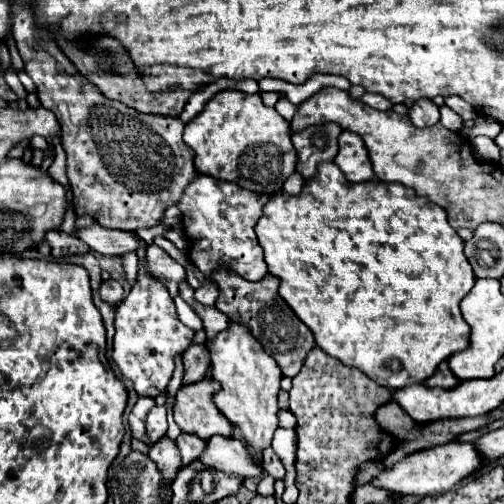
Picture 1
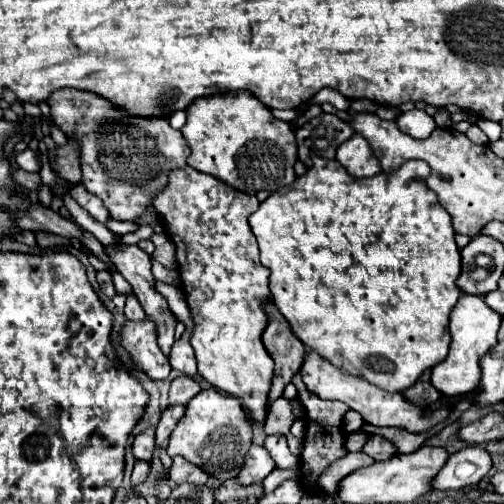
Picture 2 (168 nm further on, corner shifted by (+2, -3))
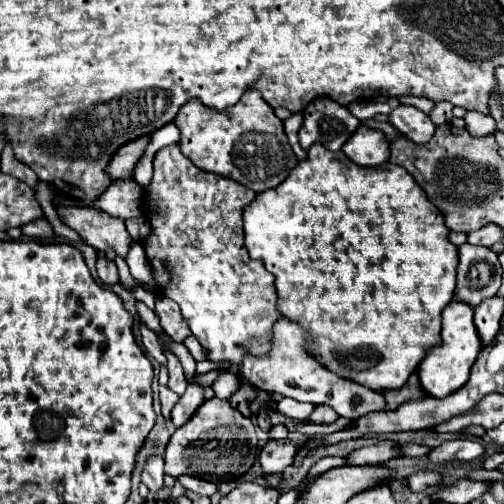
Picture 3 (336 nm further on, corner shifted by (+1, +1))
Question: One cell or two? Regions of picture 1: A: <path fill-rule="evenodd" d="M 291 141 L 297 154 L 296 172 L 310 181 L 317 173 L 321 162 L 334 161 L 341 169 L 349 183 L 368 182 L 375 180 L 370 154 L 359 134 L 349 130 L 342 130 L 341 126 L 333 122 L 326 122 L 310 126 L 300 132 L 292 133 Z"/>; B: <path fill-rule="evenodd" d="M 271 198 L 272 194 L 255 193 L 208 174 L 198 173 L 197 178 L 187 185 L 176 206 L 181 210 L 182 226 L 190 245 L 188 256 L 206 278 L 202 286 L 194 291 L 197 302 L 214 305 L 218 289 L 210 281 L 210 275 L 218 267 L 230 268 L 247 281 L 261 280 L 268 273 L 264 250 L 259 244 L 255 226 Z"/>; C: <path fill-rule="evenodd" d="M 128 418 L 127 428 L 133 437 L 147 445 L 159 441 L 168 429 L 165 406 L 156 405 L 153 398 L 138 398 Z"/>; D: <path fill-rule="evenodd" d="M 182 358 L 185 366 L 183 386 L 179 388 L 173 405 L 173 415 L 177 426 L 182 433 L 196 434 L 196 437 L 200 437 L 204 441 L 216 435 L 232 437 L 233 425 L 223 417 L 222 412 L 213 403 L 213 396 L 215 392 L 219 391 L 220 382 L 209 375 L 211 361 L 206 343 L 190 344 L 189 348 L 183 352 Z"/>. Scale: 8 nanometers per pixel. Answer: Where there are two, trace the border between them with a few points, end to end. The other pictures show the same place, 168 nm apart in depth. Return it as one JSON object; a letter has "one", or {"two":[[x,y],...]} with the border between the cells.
{"A":{"two":[[342,130],[337,137],[337,152],[334,155],[334,160]]},"B":"one","C":{"two":[[156,405],[145,418],[145,435],[152,442]]},"D":{"two":[[208,374],[200,380],[183,385]]}}

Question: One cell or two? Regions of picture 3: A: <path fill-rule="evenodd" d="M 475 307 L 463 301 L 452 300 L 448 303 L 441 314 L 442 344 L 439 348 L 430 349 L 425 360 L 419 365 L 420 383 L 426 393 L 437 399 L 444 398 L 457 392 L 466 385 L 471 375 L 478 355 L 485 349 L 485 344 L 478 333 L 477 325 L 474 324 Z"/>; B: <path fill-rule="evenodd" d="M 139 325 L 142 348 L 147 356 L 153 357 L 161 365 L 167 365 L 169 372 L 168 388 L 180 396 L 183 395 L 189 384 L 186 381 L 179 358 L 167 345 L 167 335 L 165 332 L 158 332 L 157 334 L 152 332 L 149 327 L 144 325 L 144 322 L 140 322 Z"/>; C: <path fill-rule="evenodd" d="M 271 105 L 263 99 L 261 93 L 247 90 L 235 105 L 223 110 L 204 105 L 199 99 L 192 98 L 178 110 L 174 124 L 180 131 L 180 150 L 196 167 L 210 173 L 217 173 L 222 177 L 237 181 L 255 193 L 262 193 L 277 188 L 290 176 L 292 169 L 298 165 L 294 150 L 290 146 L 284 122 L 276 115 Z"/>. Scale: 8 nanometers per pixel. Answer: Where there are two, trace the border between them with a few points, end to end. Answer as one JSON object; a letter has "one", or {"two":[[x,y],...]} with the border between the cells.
{"A":"one","B":{"two":[[157,334],[157,341],[167,364]]},"C":"one"}

